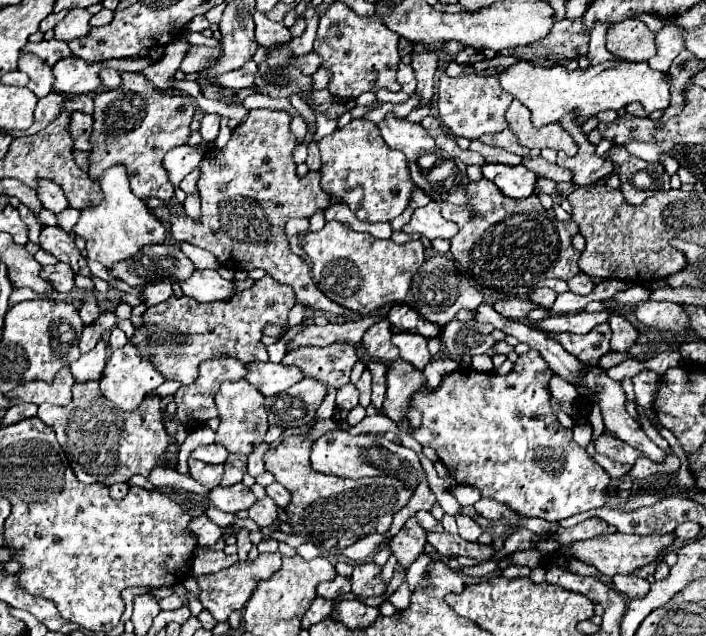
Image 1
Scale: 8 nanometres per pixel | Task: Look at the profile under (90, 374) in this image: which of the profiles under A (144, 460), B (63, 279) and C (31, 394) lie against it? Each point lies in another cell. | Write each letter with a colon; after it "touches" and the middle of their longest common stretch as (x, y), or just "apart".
A: touches (87, 382)
B: apart
C: touches (71, 373)

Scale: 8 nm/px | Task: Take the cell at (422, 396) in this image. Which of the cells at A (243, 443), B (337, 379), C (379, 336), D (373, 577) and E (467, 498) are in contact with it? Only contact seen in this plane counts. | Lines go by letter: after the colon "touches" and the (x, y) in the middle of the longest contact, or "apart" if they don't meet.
A: apart
B: apart
C: apart
D: apart
E: touches (472, 486)

